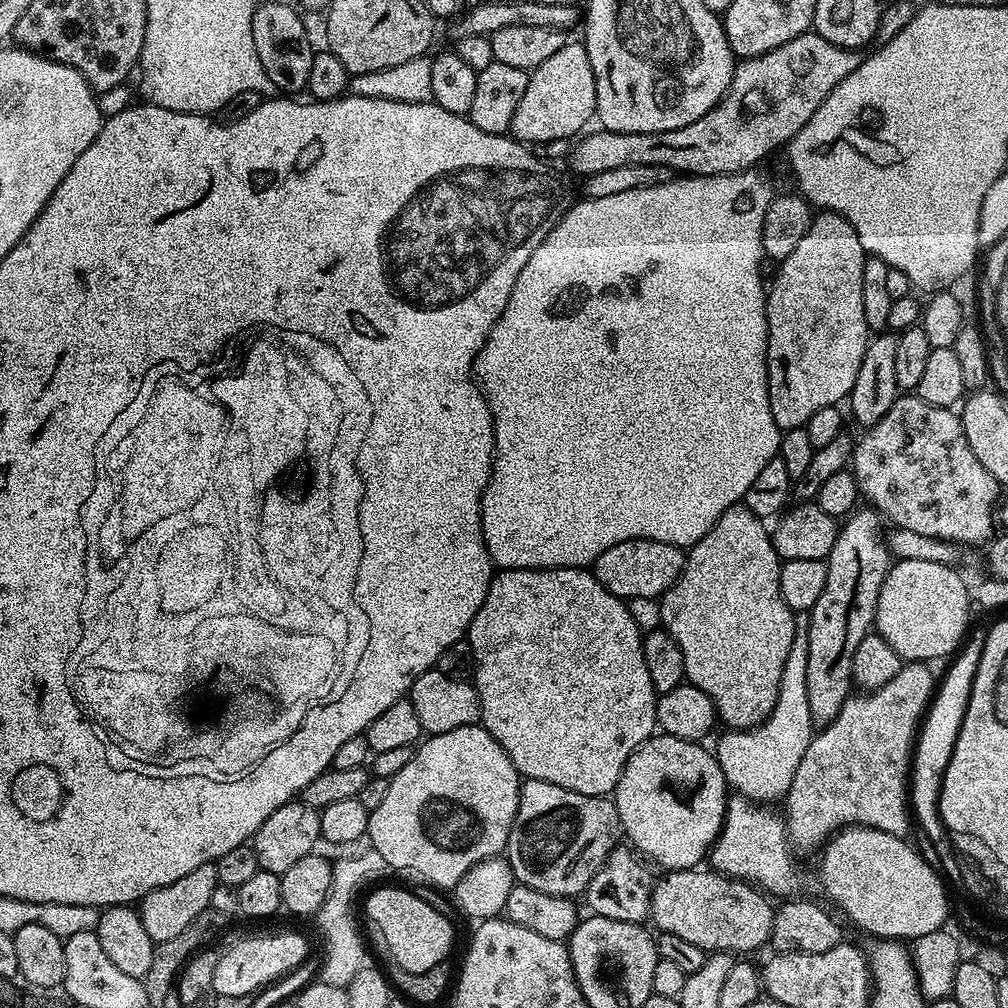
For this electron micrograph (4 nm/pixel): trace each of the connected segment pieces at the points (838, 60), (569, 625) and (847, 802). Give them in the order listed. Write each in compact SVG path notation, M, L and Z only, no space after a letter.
M814 30L803 32L798 38L790 38L790 42L766 54L741 59L736 65L726 94L705 116L698 118L698 122L654 134L589 131L572 152L572 168L580 178L598 174L602 170L615 170L618 166L666 166L673 173L689 176L728 176L732 172L755 169L759 160L766 159L775 148L783 149L798 134L798 130L802 130L802 126L810 122L814 110L818 110L818 106L826 102L830 90L834 90L834 86L838 86L838 82L842 82L846 74L854 74L861 59L861 53L855 48L838 46L822 38Z
M506 568L492 577L486 598L474 614L466 639L474 650L476 670L474 683L480 695L480 724L496 739L498 746L506 750L510 762L514 762L521 777L530 780L550 782L566 790L574 790L587 796L608 796L615 793L616 783L639 744L644 744L657 731L656 698L657 691L652 685L650 670L644 657L644 636L640 628L630 618L627 603L614 595L598 578L583 568Z
M924 662L905 663L901 667L900 672L894 674L894 678L890 682L886 682L886 686L873 688L867 694L853 694L849 696L842 706L842 710L838 710L838 718L834 718L834 722L830 722L813 735L812 741L806 749L806 754L803 755L802 762L799 763L798 770L794 773L794 780L790 784L787 795L782 800L782 805L784 805L784 808L782 807L782 819L786 825L786 835L793 849L800 850L800 848L816 847L816 849L819 849L828 843L833 834L849 826L877 828L886 834L894 834L901 838L909 835L907 832L908 820L910 824L910 761L914 755L914 741L917 739L918 729L921 727L934 695L934 680L932 684L932 672L928 668L931 667Z

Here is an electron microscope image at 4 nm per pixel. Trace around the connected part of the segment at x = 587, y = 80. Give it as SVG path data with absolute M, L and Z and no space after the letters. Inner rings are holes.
M566 42L542 66L532 69L526 94L522 94L518 110L514 110L510 132L525 146L552 144L555 140L579 137L589 127L587 124L593 123L595 115L596 83L594 70L590 70L590 54L586 54L583 43Z

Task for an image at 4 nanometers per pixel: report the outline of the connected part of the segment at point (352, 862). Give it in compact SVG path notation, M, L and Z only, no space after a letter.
M371 850L360 852L357 856L344 856L332 866L332 881L328 897L320 911L314 917L314 923L320 927L324 935L324 969L318 973L319 979L326 981L330 986L347 988L348 983L358 974L358 970L365 967L364 940L360 937L360 928L356 925L356 916L352 907L356 904L356 895L360 887L371 878L372 872L385 871L386 865L382 854Z

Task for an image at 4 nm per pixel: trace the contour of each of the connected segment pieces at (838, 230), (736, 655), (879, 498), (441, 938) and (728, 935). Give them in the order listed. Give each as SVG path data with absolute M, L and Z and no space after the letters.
M821 211L813 215L810 230L806 230L802 242L790 253L790 258L779 261L775 276L771 277L768 297L768 393L770 394L770 414L774 414L774 422L781 430L803 428L814 414L823 408L835 408L847 401L852 393L854 378L858 378L858 366L862 366L862 354L866 354L866 346L870 339L870 330L866 326L866 314L862 310L862 270L866 253L862 242L858 242L858 234L854 234L854 226L838 212Z
M742 502L735 504L730 510L726 510L722 514L722 518L718 518L718 522L714 522L711 530L699 542L687 549L682 574L673 582L667 592L659 597L660 622L663 631L669 632L682 650L684 675L687 683L698 686L698 690L702 690L712 699L716 707L719 723L721 725L726 724L724 726L727 726L729 729L756 728L771 714L775 702L778 700L782 668L786 665L786 656L790 653L791 643L794 642L795 615L792 609L786 606L786 602L782 598L782 590L778 586L782 561L772 545L769 525L766 526L764 524L767 523L761 517L755 516Z
M900 394L894 406L890 406L884 417L863 435L861 440L855 441L850 471L856 476L861 497L889 525L961 546L983 545L991 541L998 524L996 515L1002 486L994 474L990 474L990 470L978 462L974 450L970 450L970 442L966 442L966 430L953 409L930 406L930 402L922 402L922 398L915 394Z
M376 888L368 896L368 901L364 904L364 912L372 919L373 926L380 931L380 936L384 939L389 954L392 955L391 963L395 967L410 970L414 974L422 974L422 970L430 970L430 966L438 966L449 959L452 939L455 938L456 932L452 929L451 922L447 920L449 917L424 900L419 891L407 892L404 888Z
M699 867L677 868L657 879L652 886L651 923L657 924L660 932L675 934L693 946L698 946L706 954L713 952L727 952L729 954L752 954L755 948L767 945L772 938L774 926L774 904L759 887L753 886L745 880L738 880L725 876L723 872L707 870L700 872Z

